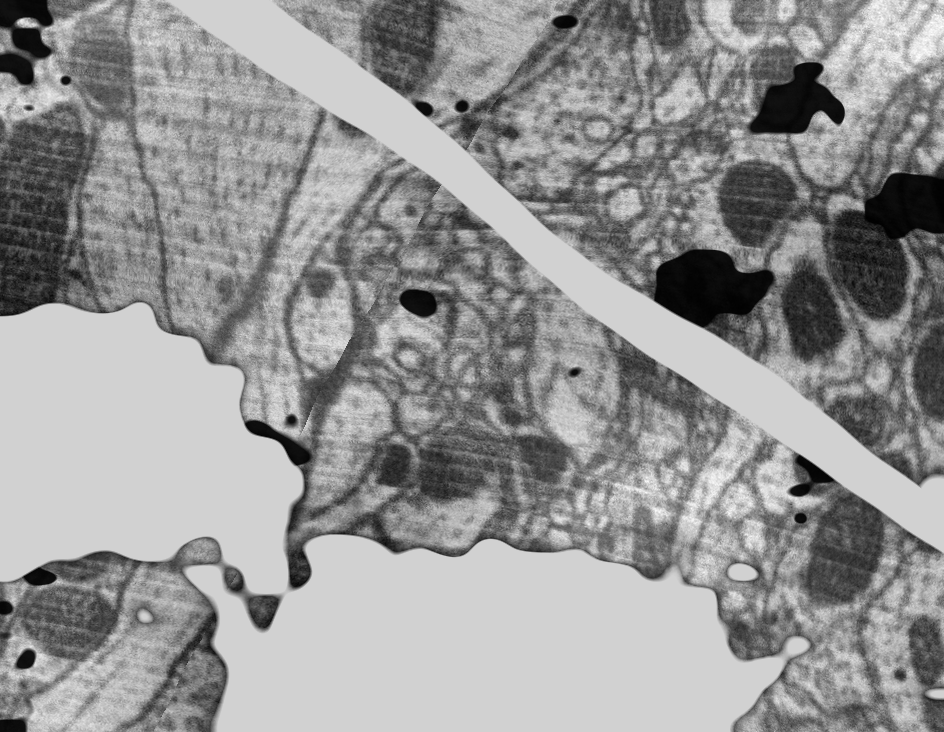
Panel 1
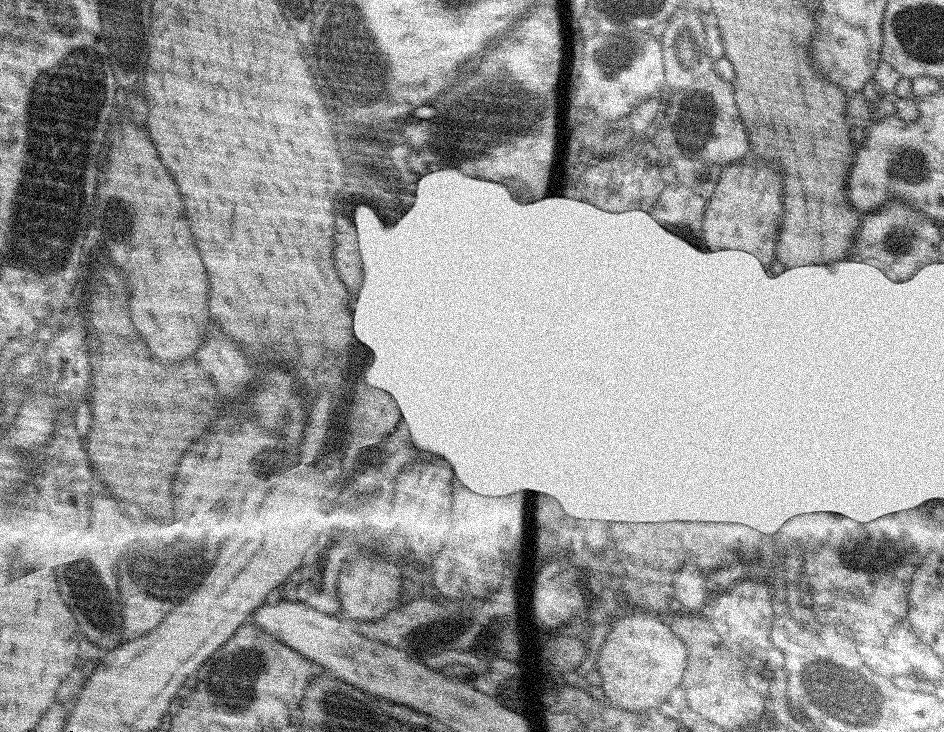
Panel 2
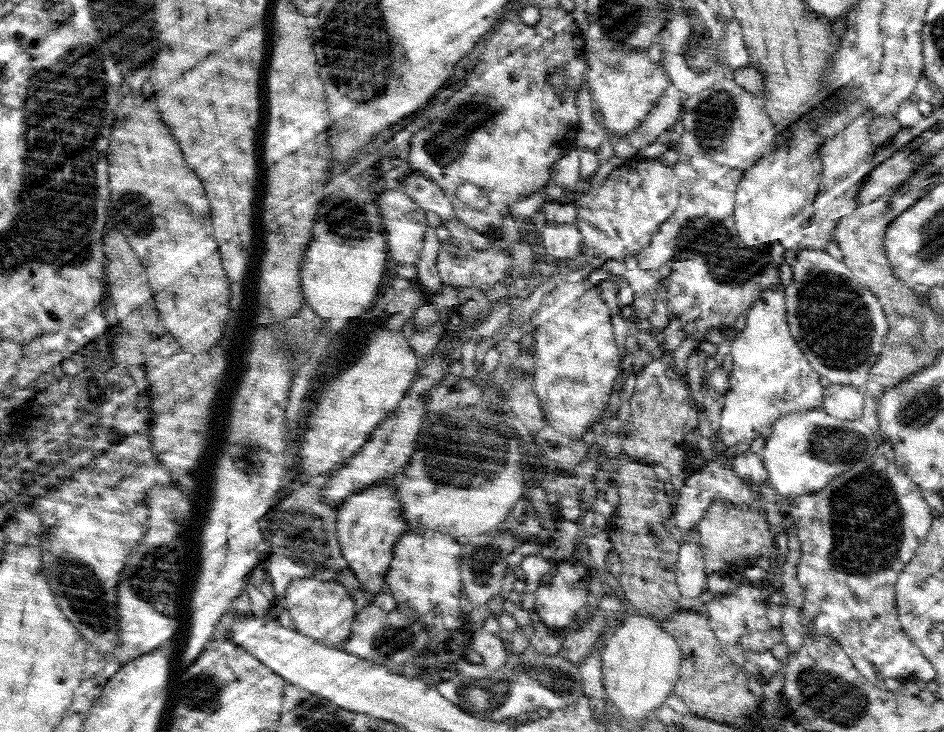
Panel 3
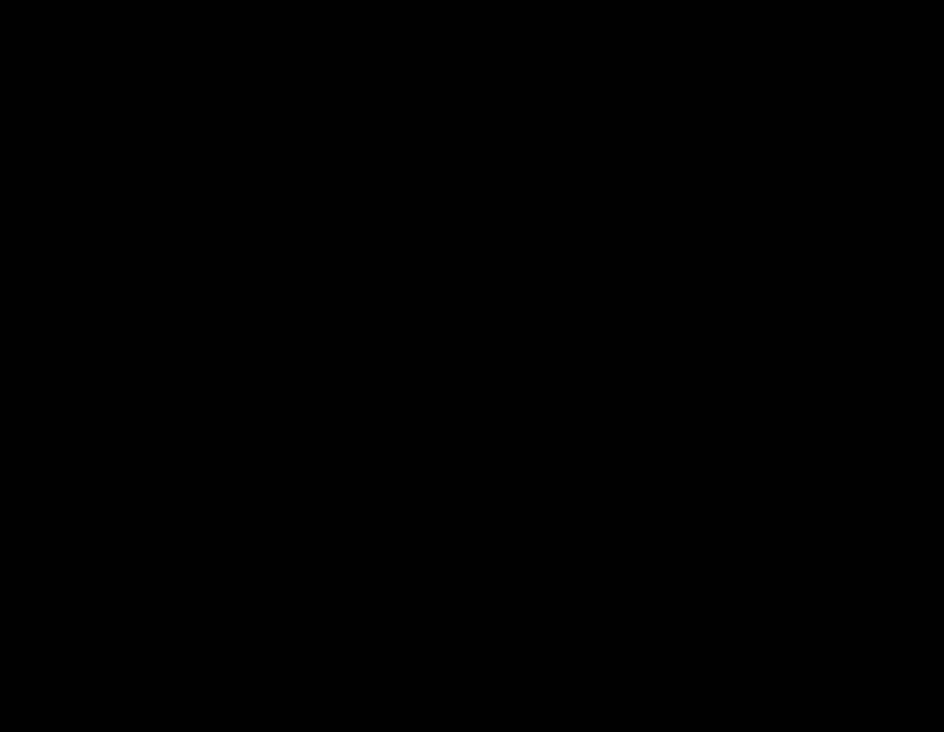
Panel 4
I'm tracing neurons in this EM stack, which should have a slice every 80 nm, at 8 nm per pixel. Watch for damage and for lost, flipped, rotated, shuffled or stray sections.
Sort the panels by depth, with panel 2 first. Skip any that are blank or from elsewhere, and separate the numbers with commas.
2, 3, 1

